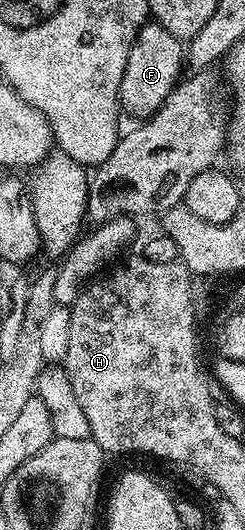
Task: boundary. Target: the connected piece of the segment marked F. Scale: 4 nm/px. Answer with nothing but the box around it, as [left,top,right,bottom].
[120,23,186,119]

